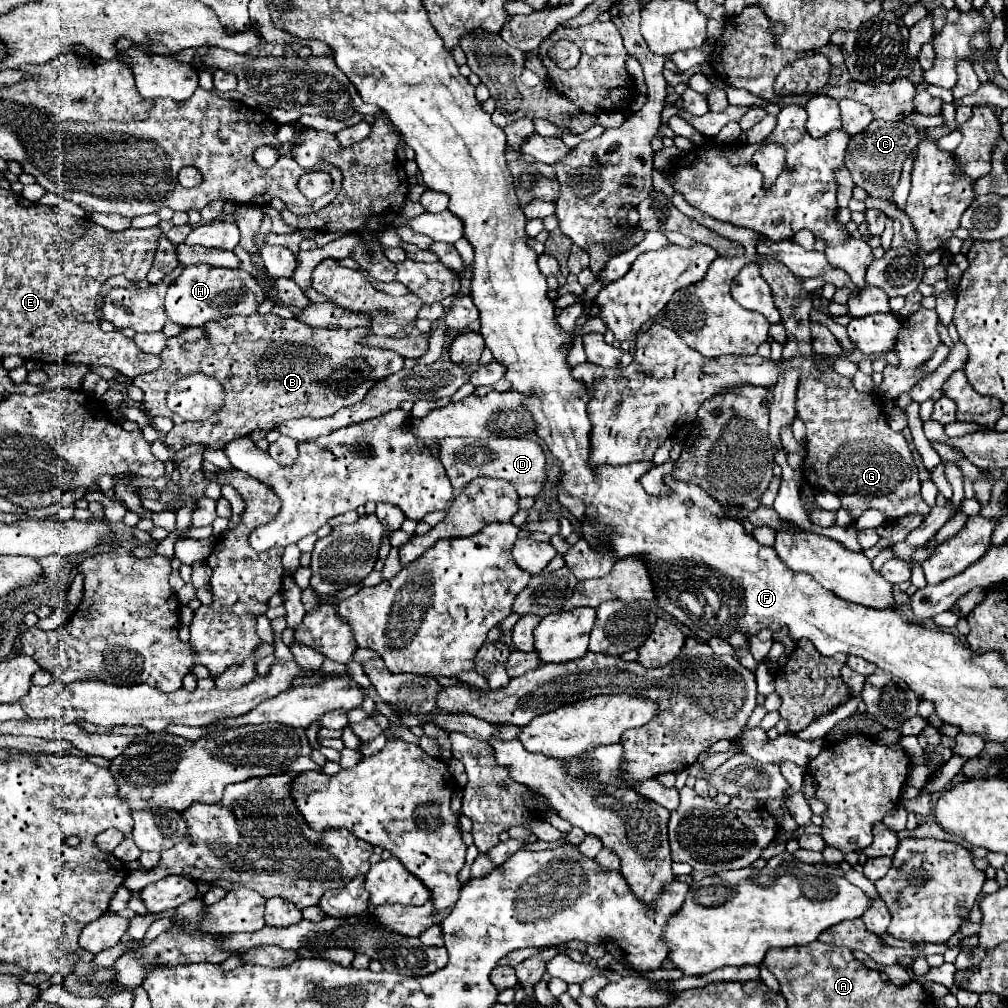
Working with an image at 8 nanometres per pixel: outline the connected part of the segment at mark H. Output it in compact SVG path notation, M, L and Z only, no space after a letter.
M189 265L169 285L165 295L165 315L181 327L201 327L229 315L253 315L265 301L261 283L243 269L223 269L209 265Z

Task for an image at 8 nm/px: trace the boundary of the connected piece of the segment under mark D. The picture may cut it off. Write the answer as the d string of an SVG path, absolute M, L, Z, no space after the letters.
M499 437L499 439L481 439L481 441L475 441L475 439L441 439L439 459L441 459L441 463L447 471L447 477L451 481L451 487L455 491L461 491L475 477L505 479L515 487L519 497L535 497L545 485L545 453L531 439L503 439L503 437Z

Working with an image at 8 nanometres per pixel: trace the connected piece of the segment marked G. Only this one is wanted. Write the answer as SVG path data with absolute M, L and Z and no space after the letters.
M811 321L811 335L813 335L813 361L817 361L817 369L811 373L801 375L799 385L797 385L797 417L805 423L807 427L807 445L805 445L805 459L801 465L805 481L813 489L825 489L831 493L837 493L843 509L849 511L853 521L857 521L867 509L877 509L883 511L887 521L893 523L907 513L919 513L919 515L929 515L929 505L923 501L921 491L919 491L919 475L917 467L913 461L913 455L907 447L907 441L903 433L895 433L887 419L883 417L879 400L869 393L859 393L853 387L851 377L839 375L833 367L825 367L827 363L833 363L841 355L841 345L835 339L835 335L821 323Z

